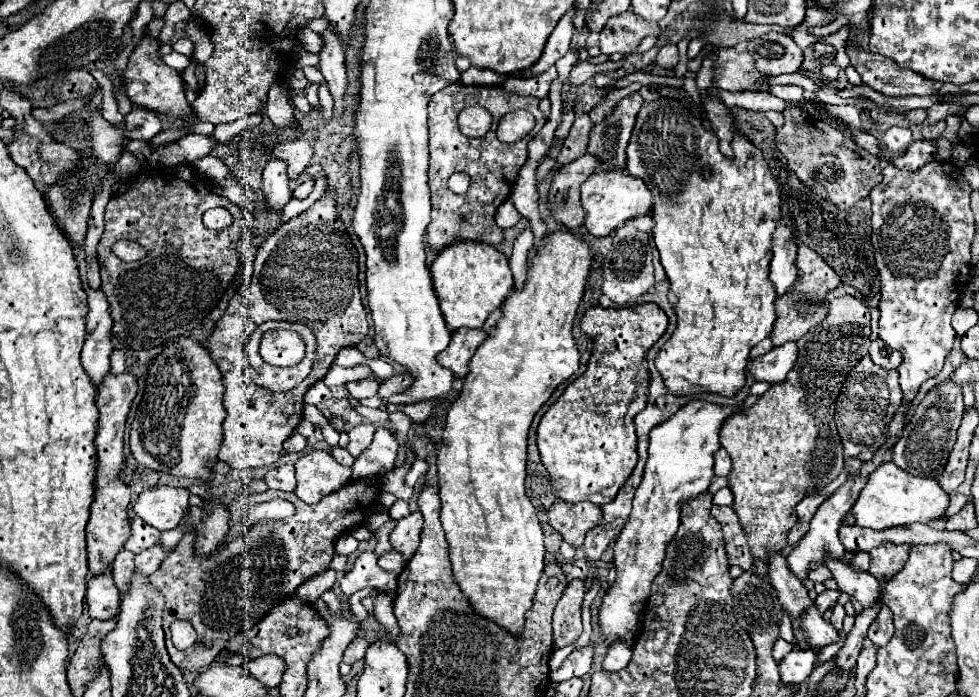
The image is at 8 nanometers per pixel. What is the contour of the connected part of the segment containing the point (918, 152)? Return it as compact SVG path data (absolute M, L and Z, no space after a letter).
M919 140L919 142L913 142L903 154L891 158L889 162L901 170L909 170L909 172L915 172L919 168L923 168L925 164L929 164L935 156L935 144L933 142L927 142L927 140Z

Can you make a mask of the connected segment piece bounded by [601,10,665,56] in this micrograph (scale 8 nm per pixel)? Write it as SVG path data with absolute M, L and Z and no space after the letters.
M627 10L623 14L611 16L601 30L601 52L603 54L623 54L629 56L635 52L639 42L645 36L661 36L665 30L661 30L655 22L647 22L633 10Z

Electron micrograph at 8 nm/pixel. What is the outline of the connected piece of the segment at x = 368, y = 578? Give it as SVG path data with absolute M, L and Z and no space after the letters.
M367 550L363 552L357 562L353 564L353 570L347 572L339 580L339 588L345 596L353 596L359 590L395 590L397 588L397 574L395 572L385 572L377 566L377 556L375 552Z

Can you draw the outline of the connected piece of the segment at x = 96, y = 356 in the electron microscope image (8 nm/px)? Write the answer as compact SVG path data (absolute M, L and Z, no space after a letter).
M85 286L85 292L89 298L89 314L87 314L87 340L81 352L81 362L91 382L99 386L103 376L107 376L107 372L111 370L109 356L113 350L111 342L113 320L105 292L93 290L91 286Z

